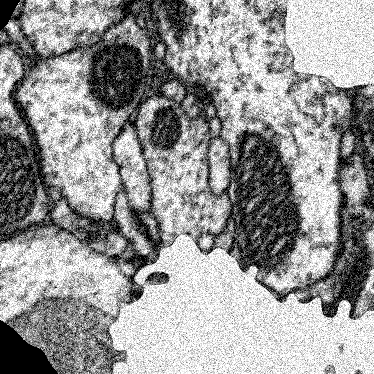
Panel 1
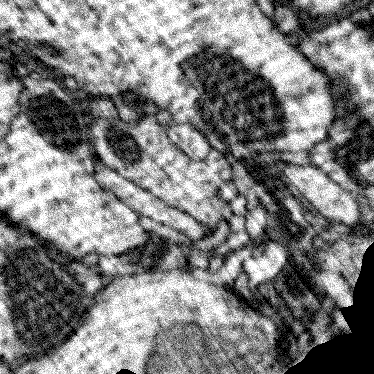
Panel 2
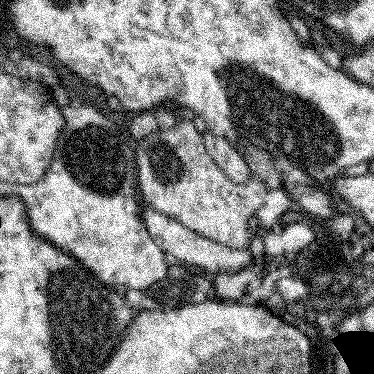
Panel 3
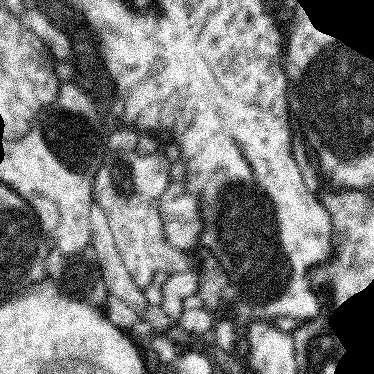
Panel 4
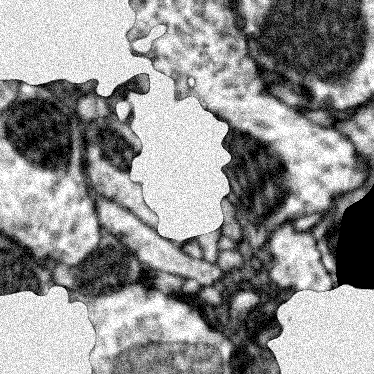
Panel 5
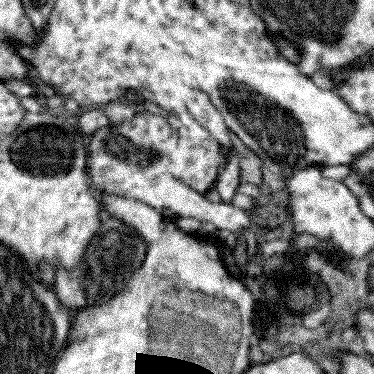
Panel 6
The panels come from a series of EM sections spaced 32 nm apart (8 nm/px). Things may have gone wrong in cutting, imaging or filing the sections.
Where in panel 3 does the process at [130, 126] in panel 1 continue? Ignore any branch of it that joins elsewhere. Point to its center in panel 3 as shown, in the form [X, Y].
[171, 236]

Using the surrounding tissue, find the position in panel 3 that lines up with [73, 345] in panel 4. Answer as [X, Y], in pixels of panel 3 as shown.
[210, 341]

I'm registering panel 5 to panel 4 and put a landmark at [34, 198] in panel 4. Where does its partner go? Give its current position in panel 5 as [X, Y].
[16, 231]

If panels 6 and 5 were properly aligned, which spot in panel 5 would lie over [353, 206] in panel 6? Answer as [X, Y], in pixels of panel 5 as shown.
[317, 260]

